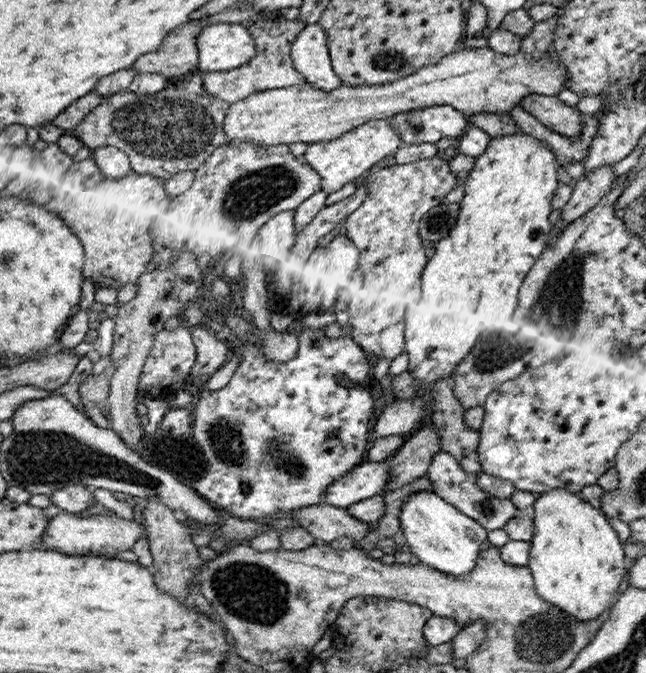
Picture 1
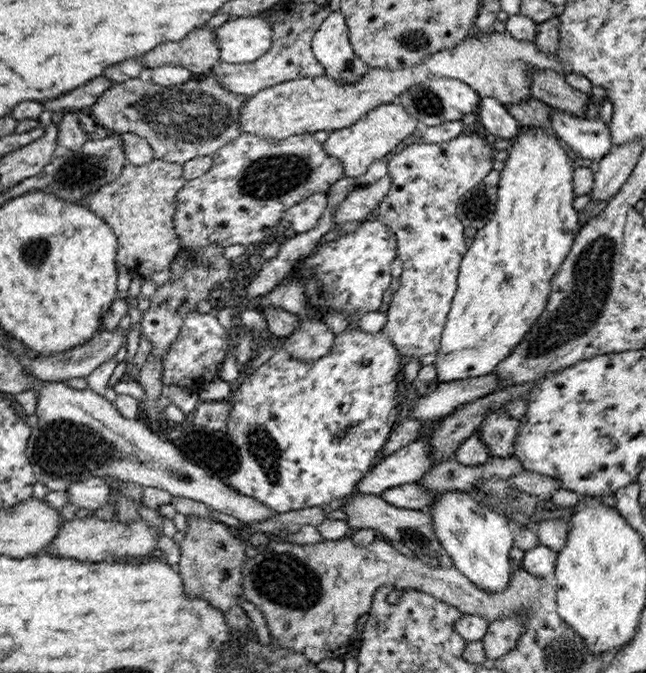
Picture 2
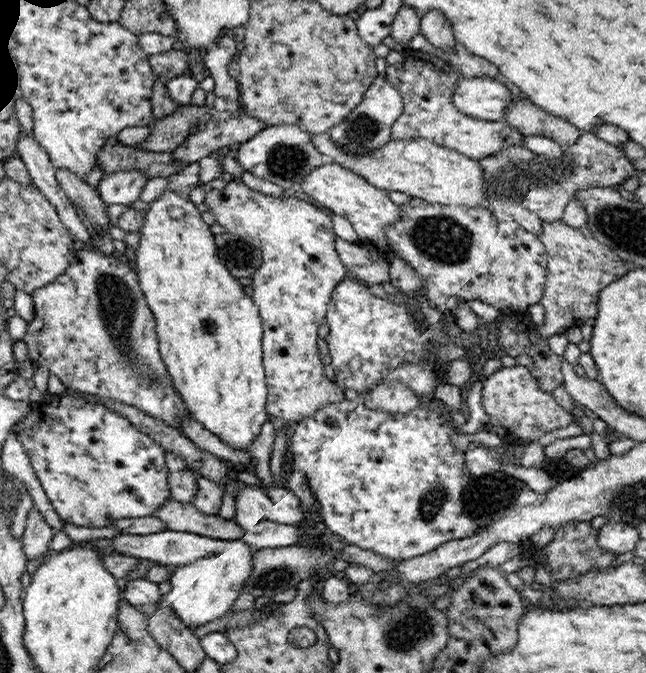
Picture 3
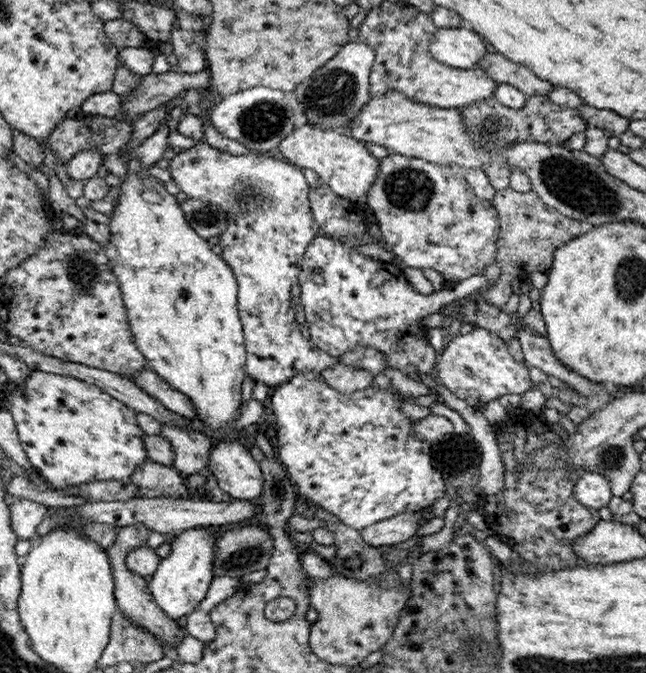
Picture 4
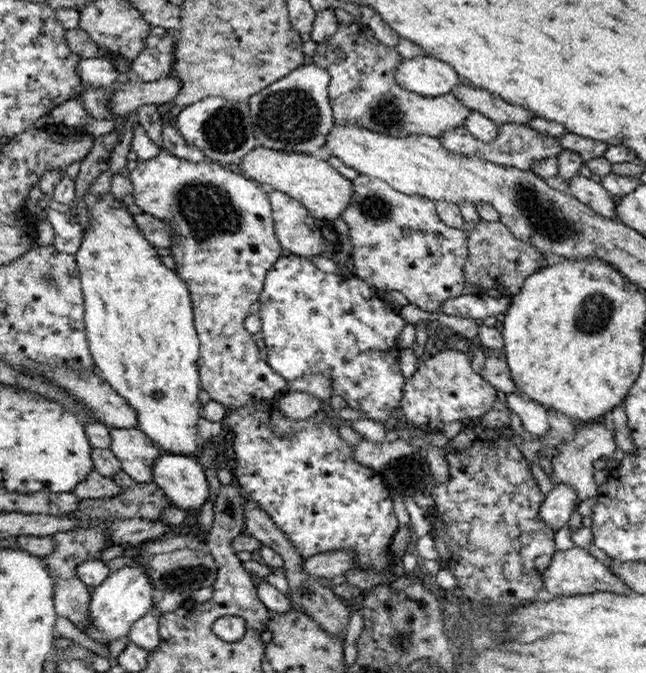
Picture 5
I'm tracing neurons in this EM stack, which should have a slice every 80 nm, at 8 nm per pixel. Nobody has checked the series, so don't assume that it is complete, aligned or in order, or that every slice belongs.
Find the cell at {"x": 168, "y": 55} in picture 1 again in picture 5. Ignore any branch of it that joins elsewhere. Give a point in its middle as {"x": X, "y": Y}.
{"x": 494, "y": 108}

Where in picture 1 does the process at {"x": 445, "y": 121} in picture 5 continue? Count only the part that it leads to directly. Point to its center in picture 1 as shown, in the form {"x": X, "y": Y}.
{"x": 270, "y": 68}

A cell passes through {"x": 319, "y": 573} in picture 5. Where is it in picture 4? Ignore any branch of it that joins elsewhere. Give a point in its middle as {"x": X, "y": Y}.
{"x": 400, "y": 527}

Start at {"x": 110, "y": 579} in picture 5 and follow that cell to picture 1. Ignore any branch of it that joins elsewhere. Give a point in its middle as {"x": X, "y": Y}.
{"x": 443, "y": 539}

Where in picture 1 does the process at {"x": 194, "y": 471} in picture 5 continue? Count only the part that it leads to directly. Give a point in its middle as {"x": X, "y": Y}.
{"x": 364, "y": 481}

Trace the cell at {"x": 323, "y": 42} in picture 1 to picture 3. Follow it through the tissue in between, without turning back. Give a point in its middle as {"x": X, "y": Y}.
{"x": 369, "y": 127}

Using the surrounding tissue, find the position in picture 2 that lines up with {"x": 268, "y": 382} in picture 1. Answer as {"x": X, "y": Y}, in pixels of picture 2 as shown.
{"x": 298, "y": 372}

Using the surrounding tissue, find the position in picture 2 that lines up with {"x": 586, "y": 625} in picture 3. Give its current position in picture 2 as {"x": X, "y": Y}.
{"x": 105, "y": 585}

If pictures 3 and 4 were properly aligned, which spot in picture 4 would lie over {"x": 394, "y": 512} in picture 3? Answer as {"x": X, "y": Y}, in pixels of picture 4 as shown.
{"x": 364, "y": 477}

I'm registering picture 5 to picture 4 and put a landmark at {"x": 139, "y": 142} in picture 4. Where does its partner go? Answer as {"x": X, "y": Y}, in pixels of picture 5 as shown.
{"x": 103, "y": 151}

